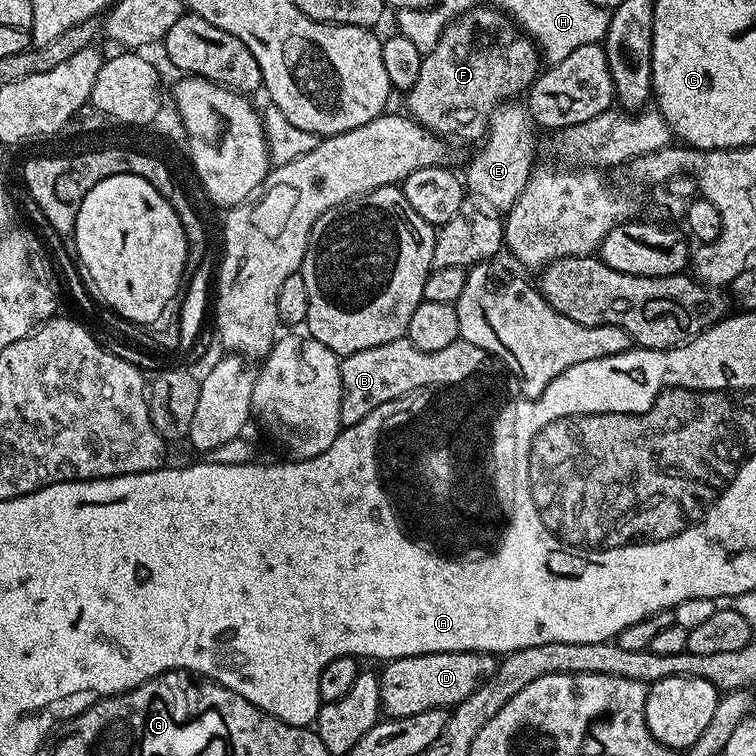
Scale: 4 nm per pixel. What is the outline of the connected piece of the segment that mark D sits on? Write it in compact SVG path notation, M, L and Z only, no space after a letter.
M431 652L421 656L403 656L383 665L380 677L380 706L385 717L422 714L422 710L461 704L488 677L496 673L497 657L491 652Z

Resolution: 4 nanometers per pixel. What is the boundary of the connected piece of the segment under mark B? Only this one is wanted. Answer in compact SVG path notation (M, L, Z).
M401 338L394 342L386 342L382 346L370 346L370 350L358 350L358 354L350 354L340 360L342 396L341 396L341 422L344 426L362 422L370 410L378 410L382 402L390 402L394 398L402 398L402 394L410 394L410 390L418 390L426 386L446 386L457 384L463 380L469 380L481 371L481 364L486 360L486 353L481 348L474 346L474 342L455 340L450 346L442 350L427 352L418 350L407 338Z

